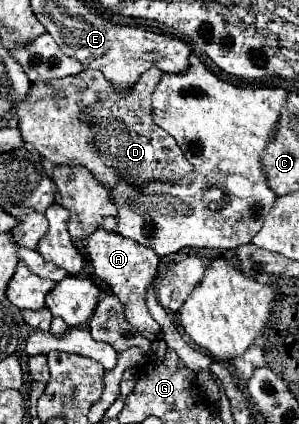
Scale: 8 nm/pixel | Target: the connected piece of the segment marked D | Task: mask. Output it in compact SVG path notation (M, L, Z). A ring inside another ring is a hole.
M148 69L126 97L116 95L114 87L104 79L100 71L80 71L78 75L58 81L34 81L28 99L24 99L20 107L16 107L22 139L30 143L42 157L50 159L56 165L64 161L84 165L104 187L114 187L118 185L118 181L128 181L140 187L140 183L146 183L150 179L166 181L174 177L184 177L192 173L192 165L184 161L184 155L176 141L152 121L150 97L156 83L160 81L160 75L160 69Z

